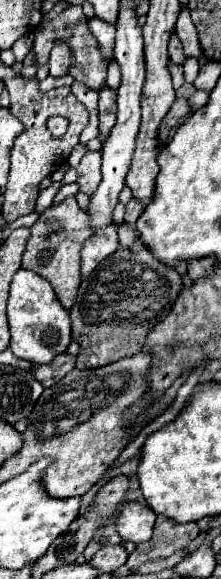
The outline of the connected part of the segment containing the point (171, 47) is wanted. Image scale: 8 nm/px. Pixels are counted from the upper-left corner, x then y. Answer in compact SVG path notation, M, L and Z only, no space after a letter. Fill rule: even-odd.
M172 33L170 41L168 41L168 55L170 55L170 59L172 59L174 63L182 63L182 61L186 59L186 57L184 57L184 53L182 53L180 39L178 39L178 35L176 35L176 33Z

